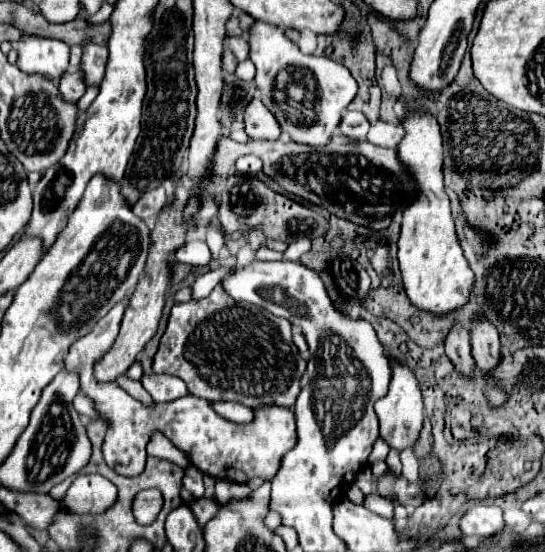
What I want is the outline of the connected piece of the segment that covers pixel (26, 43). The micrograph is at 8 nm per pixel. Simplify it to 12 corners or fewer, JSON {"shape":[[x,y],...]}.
{"shape":[[22,35],[18,67],[58,81],[68,69],[68,45]]}

